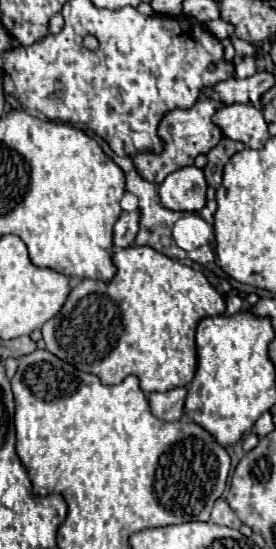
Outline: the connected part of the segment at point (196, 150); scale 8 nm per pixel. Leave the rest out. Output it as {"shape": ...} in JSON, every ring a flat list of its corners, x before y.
{"shape":[[199,99,191,109,171,111,159,125,159,135,165,141,163,153,159,153,159,155,155,155,155,153,135,155,133,163,135,163,137,171,139,171,139,175,143,179,155,183,155,185,161,185,165,181,165,177,171,175,173,171,177,171,181,167,187,167,187,165,193,165,197,155,209,153,223,139,221,129,213,123,213,115,225,105,227,103,221,103,221,101,215,101,215,99]]}

